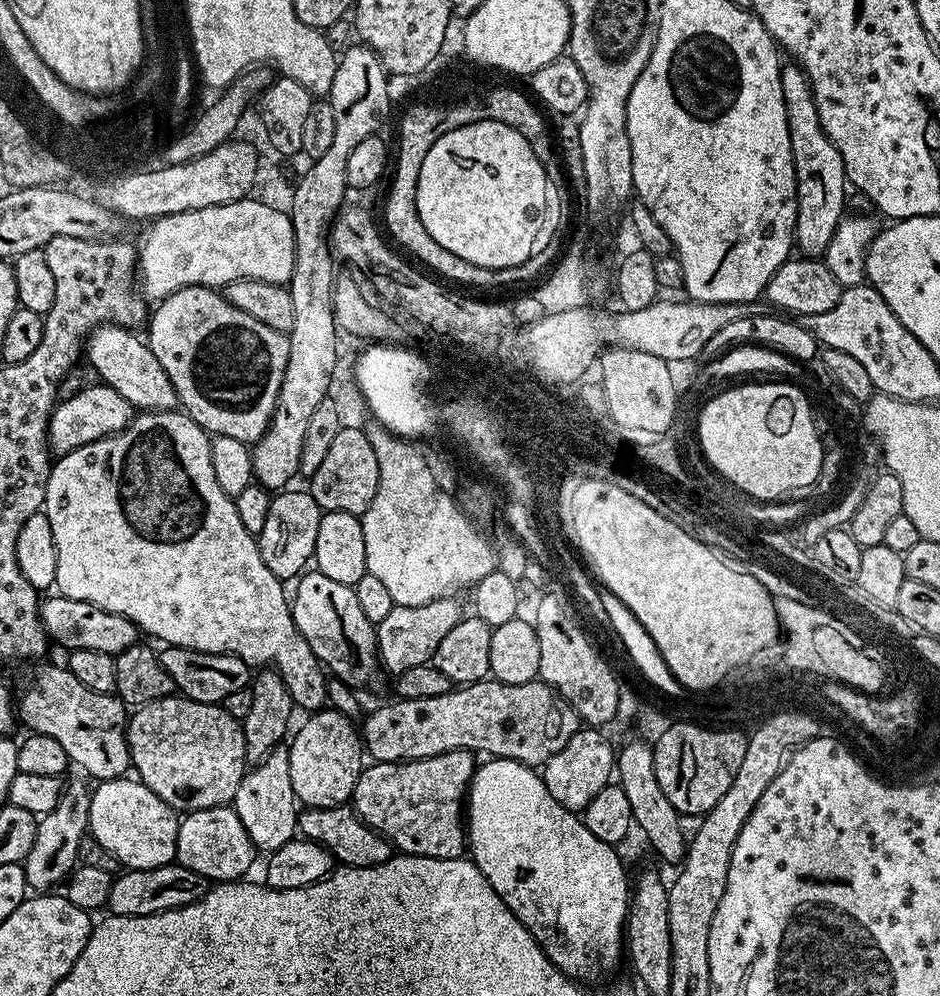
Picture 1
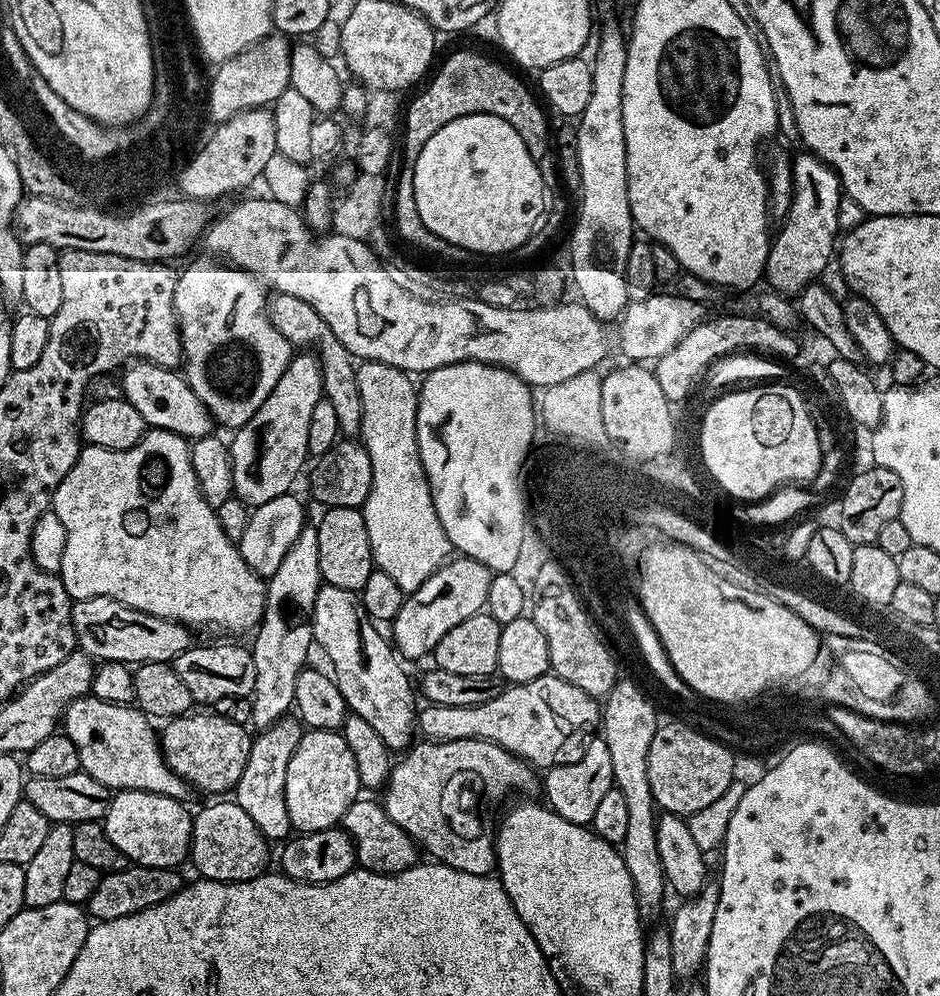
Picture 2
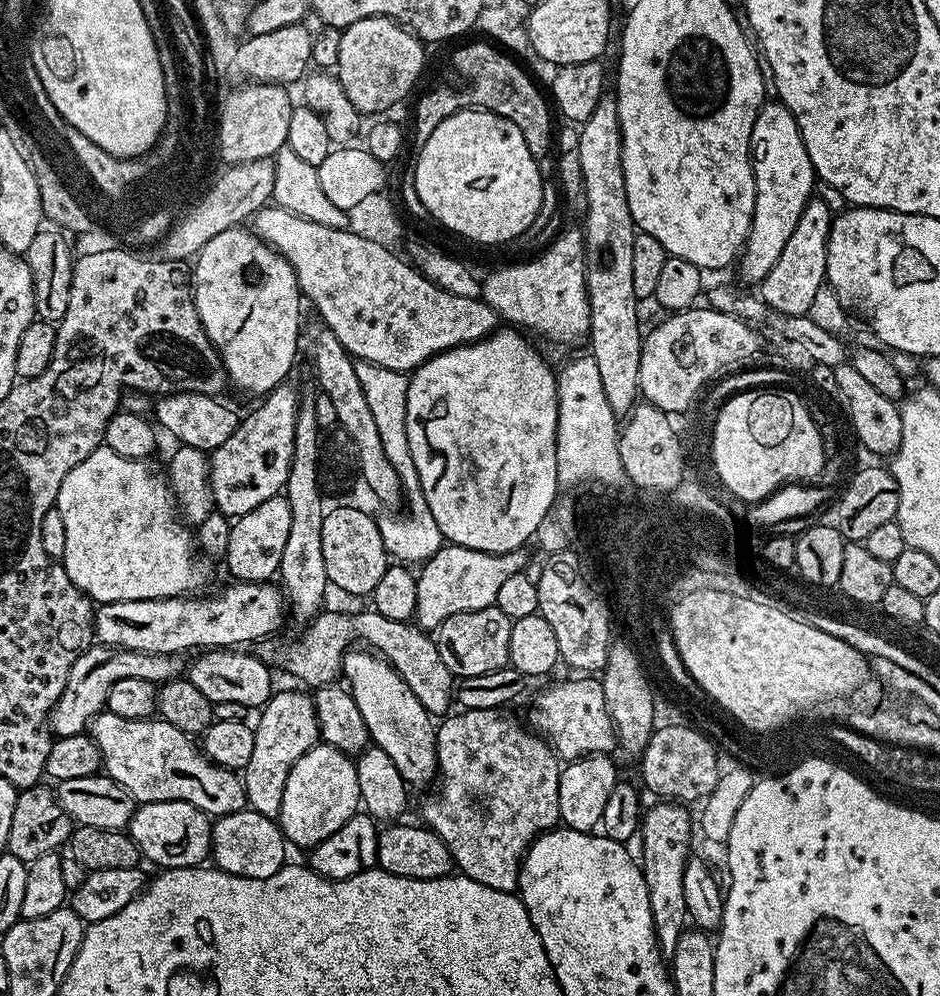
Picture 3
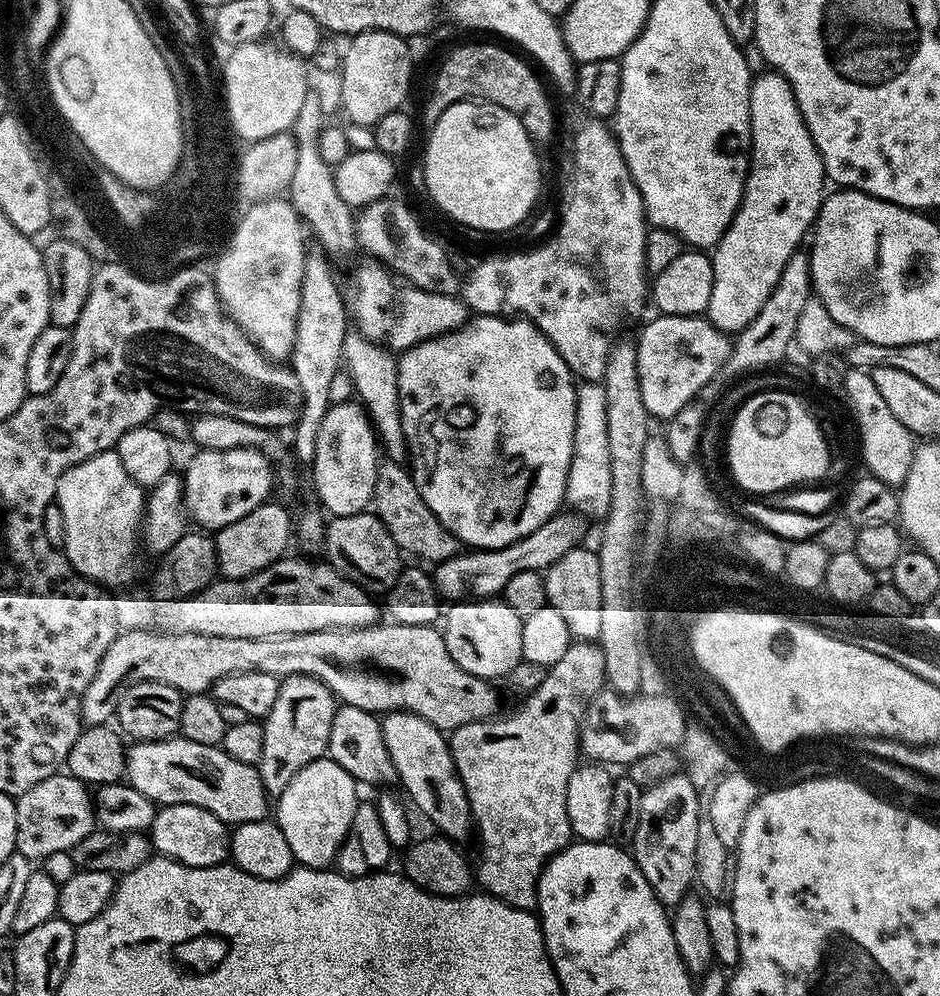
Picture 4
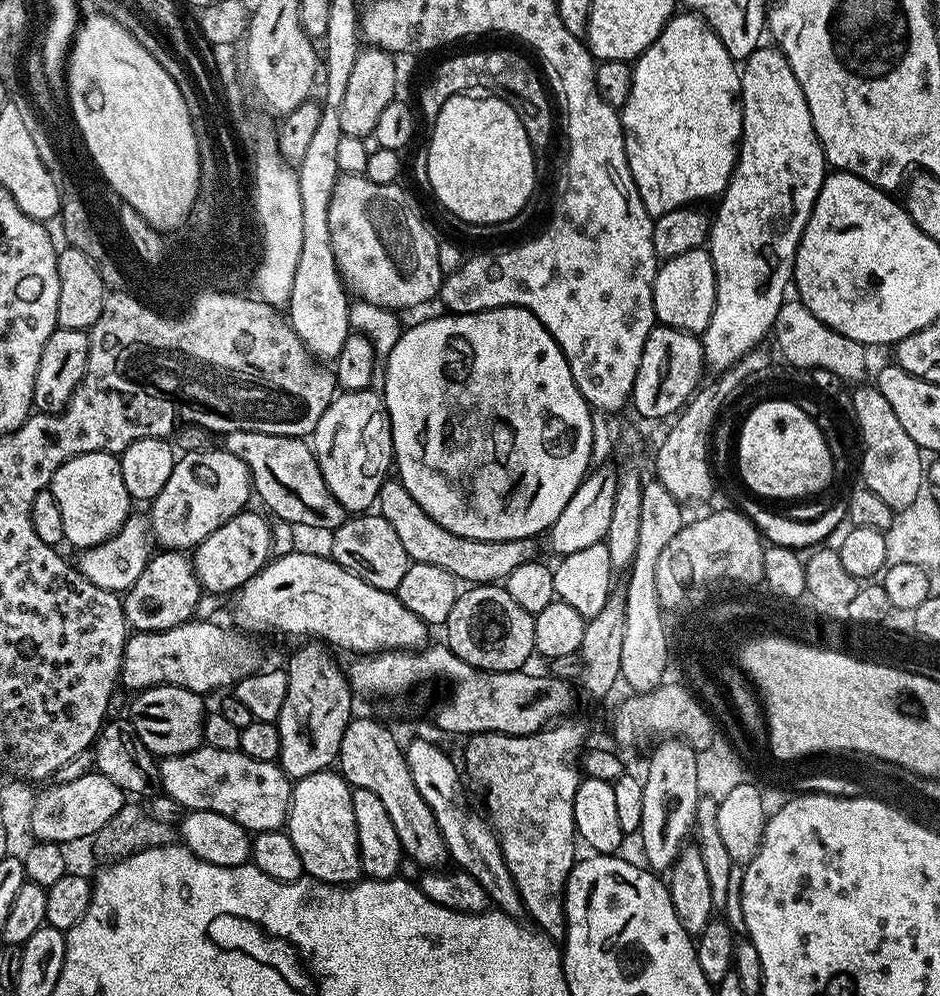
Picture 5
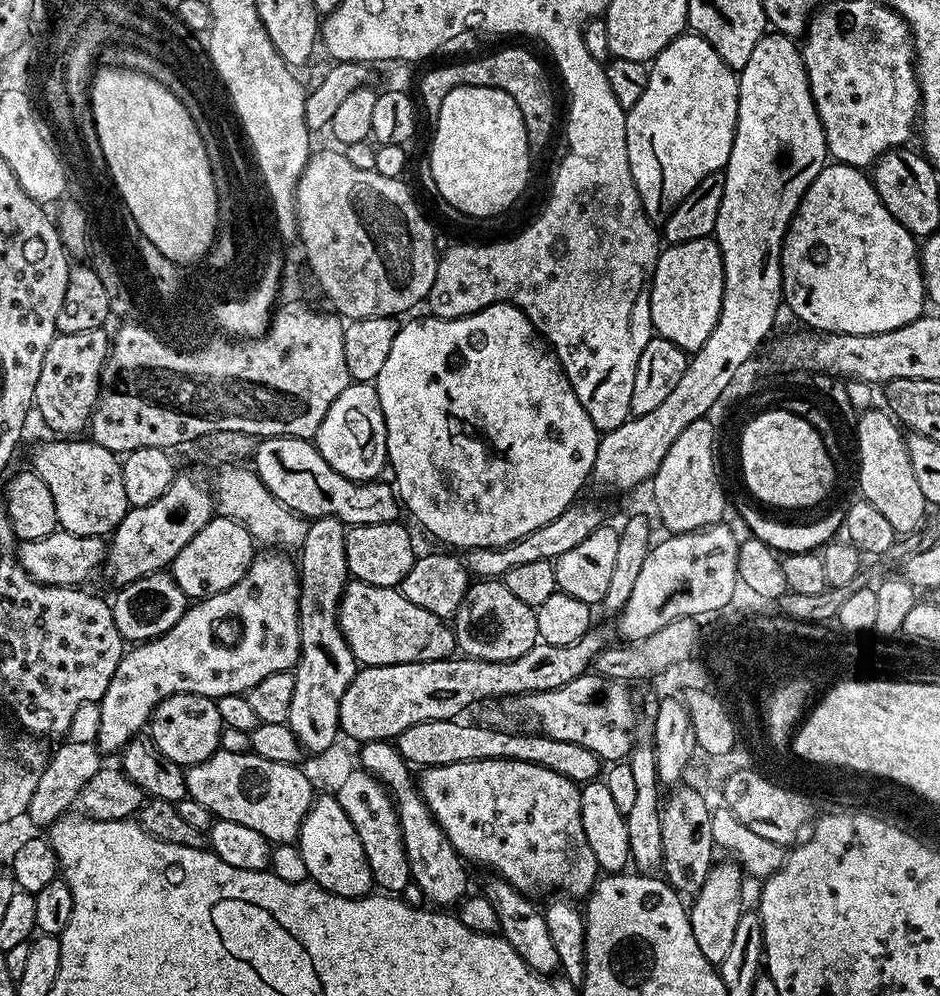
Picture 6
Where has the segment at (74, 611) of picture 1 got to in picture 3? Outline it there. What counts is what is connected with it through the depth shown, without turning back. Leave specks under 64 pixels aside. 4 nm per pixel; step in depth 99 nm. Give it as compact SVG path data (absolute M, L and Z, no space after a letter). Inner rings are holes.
M232 582L229 588L224 588L221 592L216 592L213 596L204 596L205 594L189 594L186 596L171 596L170 598L162 598L161 600L119 600L118 602L110 602L109 604L99 605L94 612L94 636L101 645L110 648L125 648L126 650L134 650L135 652L145 652L146 654L166 654L167 656L175 656L177 654L185 654L191 648L195 650L232 650L237 646L248 646L253 642L259 642L273 635L272 631L286 620L286 601L283 591L275 583L272 582Z

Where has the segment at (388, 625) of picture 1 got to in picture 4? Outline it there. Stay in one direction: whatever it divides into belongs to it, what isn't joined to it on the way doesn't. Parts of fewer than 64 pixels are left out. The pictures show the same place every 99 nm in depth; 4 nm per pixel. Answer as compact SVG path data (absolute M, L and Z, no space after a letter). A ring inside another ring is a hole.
M561 511L552 516L544 524L538 526L525 537L518 538L512 545L502 549L464 550L459 554L444 560L441 564L435 565L434 588L445 601L459 602L473 598L496 598L503 593L506 582L514 578L514 574L523 572L543 573L562 554L566 554L571 548L577 547L584 536L584 524L575 511Z

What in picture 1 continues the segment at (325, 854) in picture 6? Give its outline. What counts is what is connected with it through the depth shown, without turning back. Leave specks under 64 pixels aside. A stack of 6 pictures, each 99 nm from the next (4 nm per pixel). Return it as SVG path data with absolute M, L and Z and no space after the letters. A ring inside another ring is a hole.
M331 706L311 713L308 721L291 737L292 744L287 745L290 758L290 786L294 786L297 801L305 809L309 808L338 808L347 805L352 798L352 791L358 782L362 771L360 752L362 756L362 736L353 719L343 716Z

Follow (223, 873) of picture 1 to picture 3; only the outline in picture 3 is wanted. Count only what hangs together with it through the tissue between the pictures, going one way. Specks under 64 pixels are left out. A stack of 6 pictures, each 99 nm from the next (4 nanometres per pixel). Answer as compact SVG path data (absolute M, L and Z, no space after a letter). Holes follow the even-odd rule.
M251 810L215 817L212 826L212 851L210 860L217 868L242 878L270 878L286 863L286 841L279 823L273 817Z

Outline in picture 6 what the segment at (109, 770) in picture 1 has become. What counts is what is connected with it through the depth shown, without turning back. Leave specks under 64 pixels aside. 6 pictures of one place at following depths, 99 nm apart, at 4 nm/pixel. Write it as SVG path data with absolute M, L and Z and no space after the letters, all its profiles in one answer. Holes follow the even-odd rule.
M216 751L184 773L188 796L212 812L216 820L238 822L258 830L273 845L291 844L300 835L300 827L312 809L314 791L303 767L267 761L248 752Z

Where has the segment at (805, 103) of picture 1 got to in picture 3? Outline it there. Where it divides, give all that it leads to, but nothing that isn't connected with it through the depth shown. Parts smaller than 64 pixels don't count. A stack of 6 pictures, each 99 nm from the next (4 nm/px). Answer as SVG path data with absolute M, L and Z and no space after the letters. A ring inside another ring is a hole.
M819 198L809 200L804 207L802 218L798 218L798 226L794 226L794 234L790 234L778 262L774 262L770 274L758 285L758 295L768 308L783 315L808 315L818 290L826 284L826 246L833 215L833 209L828 209L827 202Z

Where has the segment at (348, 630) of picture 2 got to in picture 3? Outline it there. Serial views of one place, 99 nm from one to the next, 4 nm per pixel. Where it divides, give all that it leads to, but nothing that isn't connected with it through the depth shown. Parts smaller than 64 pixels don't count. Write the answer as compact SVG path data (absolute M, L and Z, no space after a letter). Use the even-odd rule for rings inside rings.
M352 650L344 657L342 676L368 727L371 743L390 756L408 786L428 784L437 779L436 728L433 717L414 698L414 690L383 656L372 650ZM433 720L433 724L432 724Z

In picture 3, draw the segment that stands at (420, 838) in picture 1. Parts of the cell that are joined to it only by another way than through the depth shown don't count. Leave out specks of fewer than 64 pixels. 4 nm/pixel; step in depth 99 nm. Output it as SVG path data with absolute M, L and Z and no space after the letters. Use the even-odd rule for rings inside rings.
M470 709L468 711L457 711L457 716L448 714L439 721L436 728L436 766L438 769L438 785L436 796L432 796L424 804L423 823L432 829L446 846L452 855L452 863L463 875L474 878L474 882L482 882L482 886L490 886L490 890L502 890L503 892L516 892L520 886L520 865L524 855L528 853L536 837L544 832L550 832L561 823L560 811L558 810L558 782L560 781L560 769L562 761L555 752L552 751L551 743L543 735L529 730L523 723L519 724L516 720L511 720L505 713L494 709Z

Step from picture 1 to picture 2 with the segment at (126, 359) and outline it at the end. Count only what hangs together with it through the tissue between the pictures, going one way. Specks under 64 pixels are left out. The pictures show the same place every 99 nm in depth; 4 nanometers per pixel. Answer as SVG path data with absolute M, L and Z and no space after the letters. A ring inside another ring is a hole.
M132 362L123 369L123 372L123 399L128 400L130 406L134 406L134 410L138 410L138 414L142 414L148 428L170 430L189 441L213 435L212 416L206 410L202 398L198 398L198 394L194 394L194 390L179 371L159 368L156 364L147 362Z

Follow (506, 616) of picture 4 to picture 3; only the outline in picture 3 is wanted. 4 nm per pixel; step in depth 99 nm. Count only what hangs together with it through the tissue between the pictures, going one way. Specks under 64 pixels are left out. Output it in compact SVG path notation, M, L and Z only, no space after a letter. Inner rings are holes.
M494 606L446 618L440 624L434 639L438 646L438 654L442 654L442 662L446 662L453 677L490 674L500 668L509 667L512 622L511 618Z

